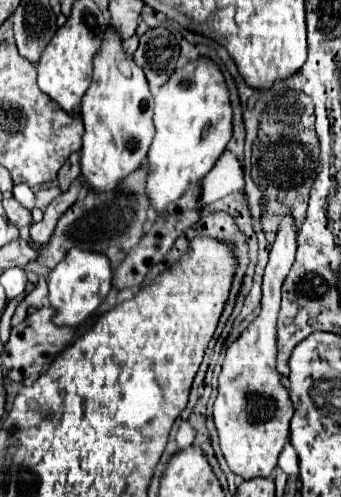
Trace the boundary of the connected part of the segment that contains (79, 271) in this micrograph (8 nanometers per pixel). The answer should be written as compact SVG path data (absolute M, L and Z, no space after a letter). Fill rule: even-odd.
M73 249L65 255L65 259L49 273L49 305L55 309L53 323L57 327L81 327L93 317L93 313L101 307L107 293L111 291L111 267L109 259L101 253Z

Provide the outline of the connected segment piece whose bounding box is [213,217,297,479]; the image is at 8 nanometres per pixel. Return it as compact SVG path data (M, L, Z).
M285 217L269 251L269 263L263 275L261 313L249 327L229 345L219 373L217 399L213 405L213 421L219 433L219 447L229 469L243 479L269 477L277 465L277 457L289 439L289 421L293 403L289 391L281 385L277 373L277 315L281 303L281 285L295 261L295 225L293 217Z

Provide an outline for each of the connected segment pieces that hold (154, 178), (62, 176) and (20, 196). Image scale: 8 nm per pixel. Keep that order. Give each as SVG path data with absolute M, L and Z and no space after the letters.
M197 59L177 69L155 97L153 121L157 133L147 155L147 199L151 213L165 217L167 205L185 195L189 185L201 183L231 139L231 105L219 67L209 59Z
M73 153L67 163L59 169L59 189L67 191L69 185L79 177L79 153Z
M15 185L13 187L13 195L17 195L17 201L23 207L27 207L29 211L35 209L35 193L33 193L31 187L27 187L27 185Z

